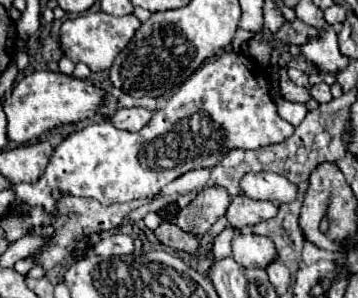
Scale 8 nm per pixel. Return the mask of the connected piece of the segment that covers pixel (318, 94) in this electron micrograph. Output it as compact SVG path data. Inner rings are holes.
M319 83L319 85L313 85L311 87L311 97L317 101L317 103L329 103L333 97L329 93L329 85L327 83Z

